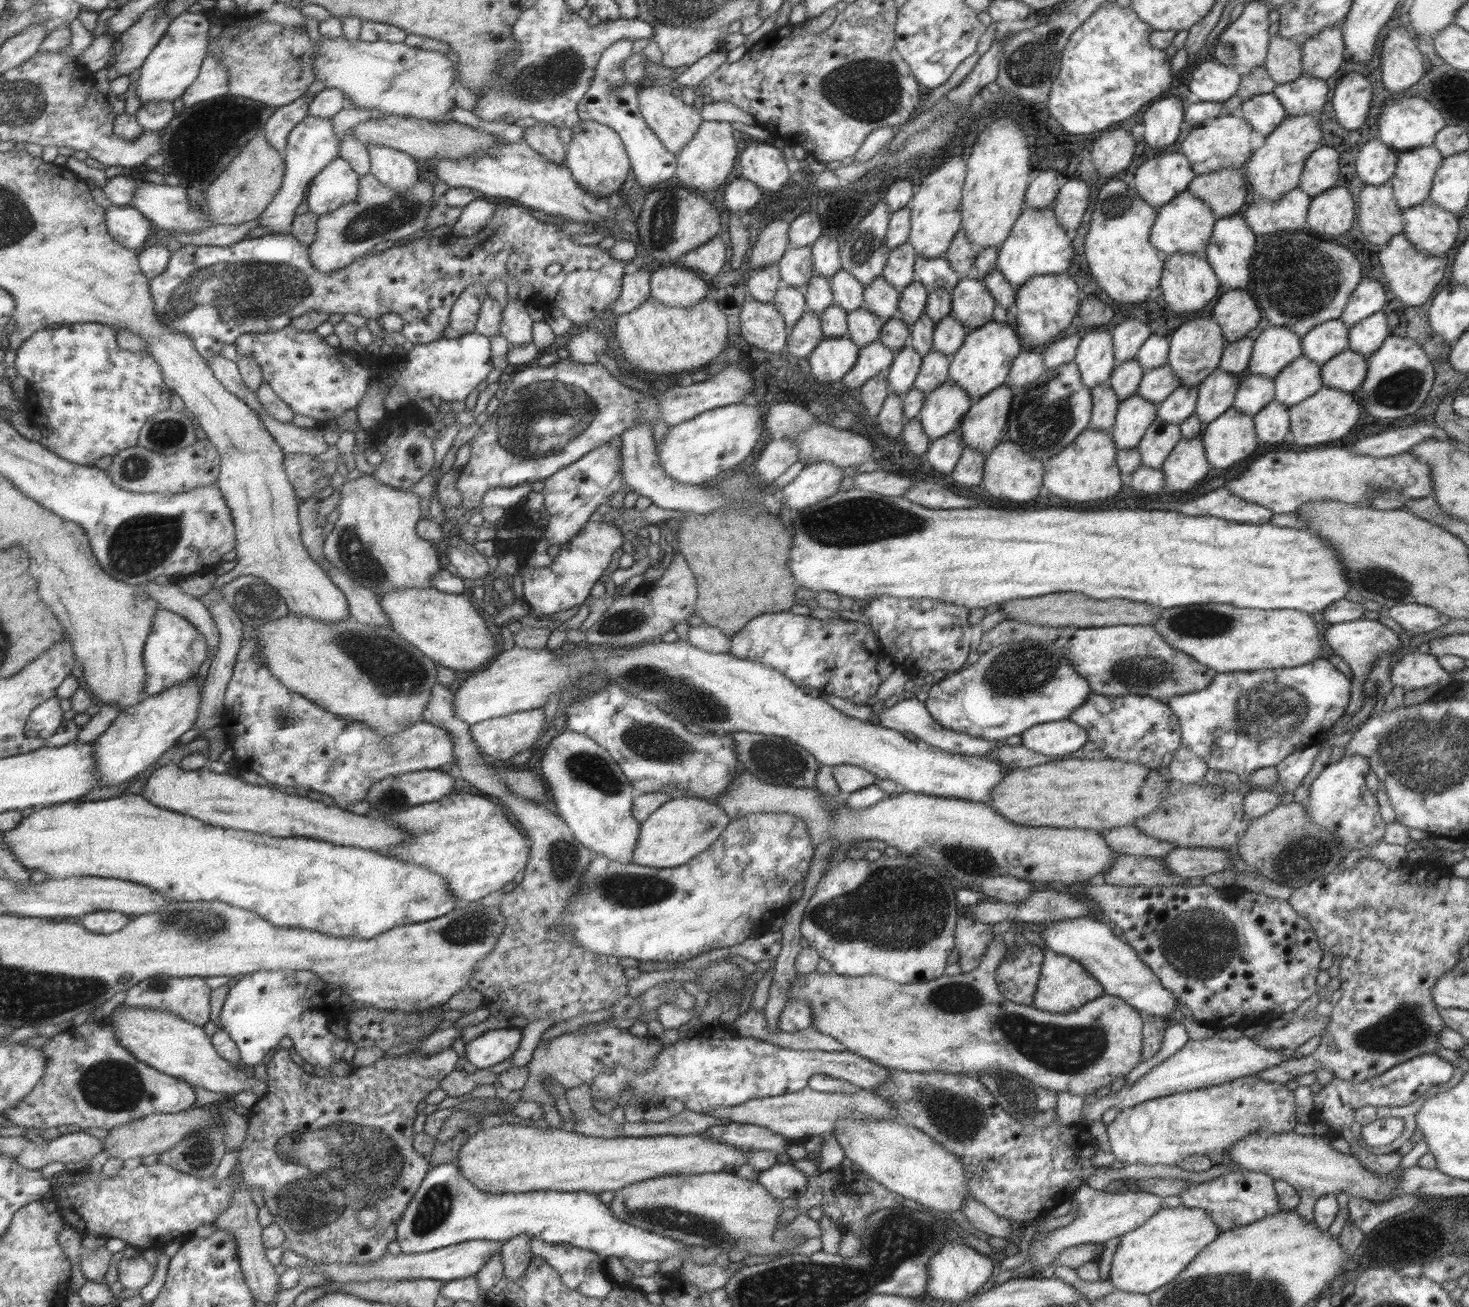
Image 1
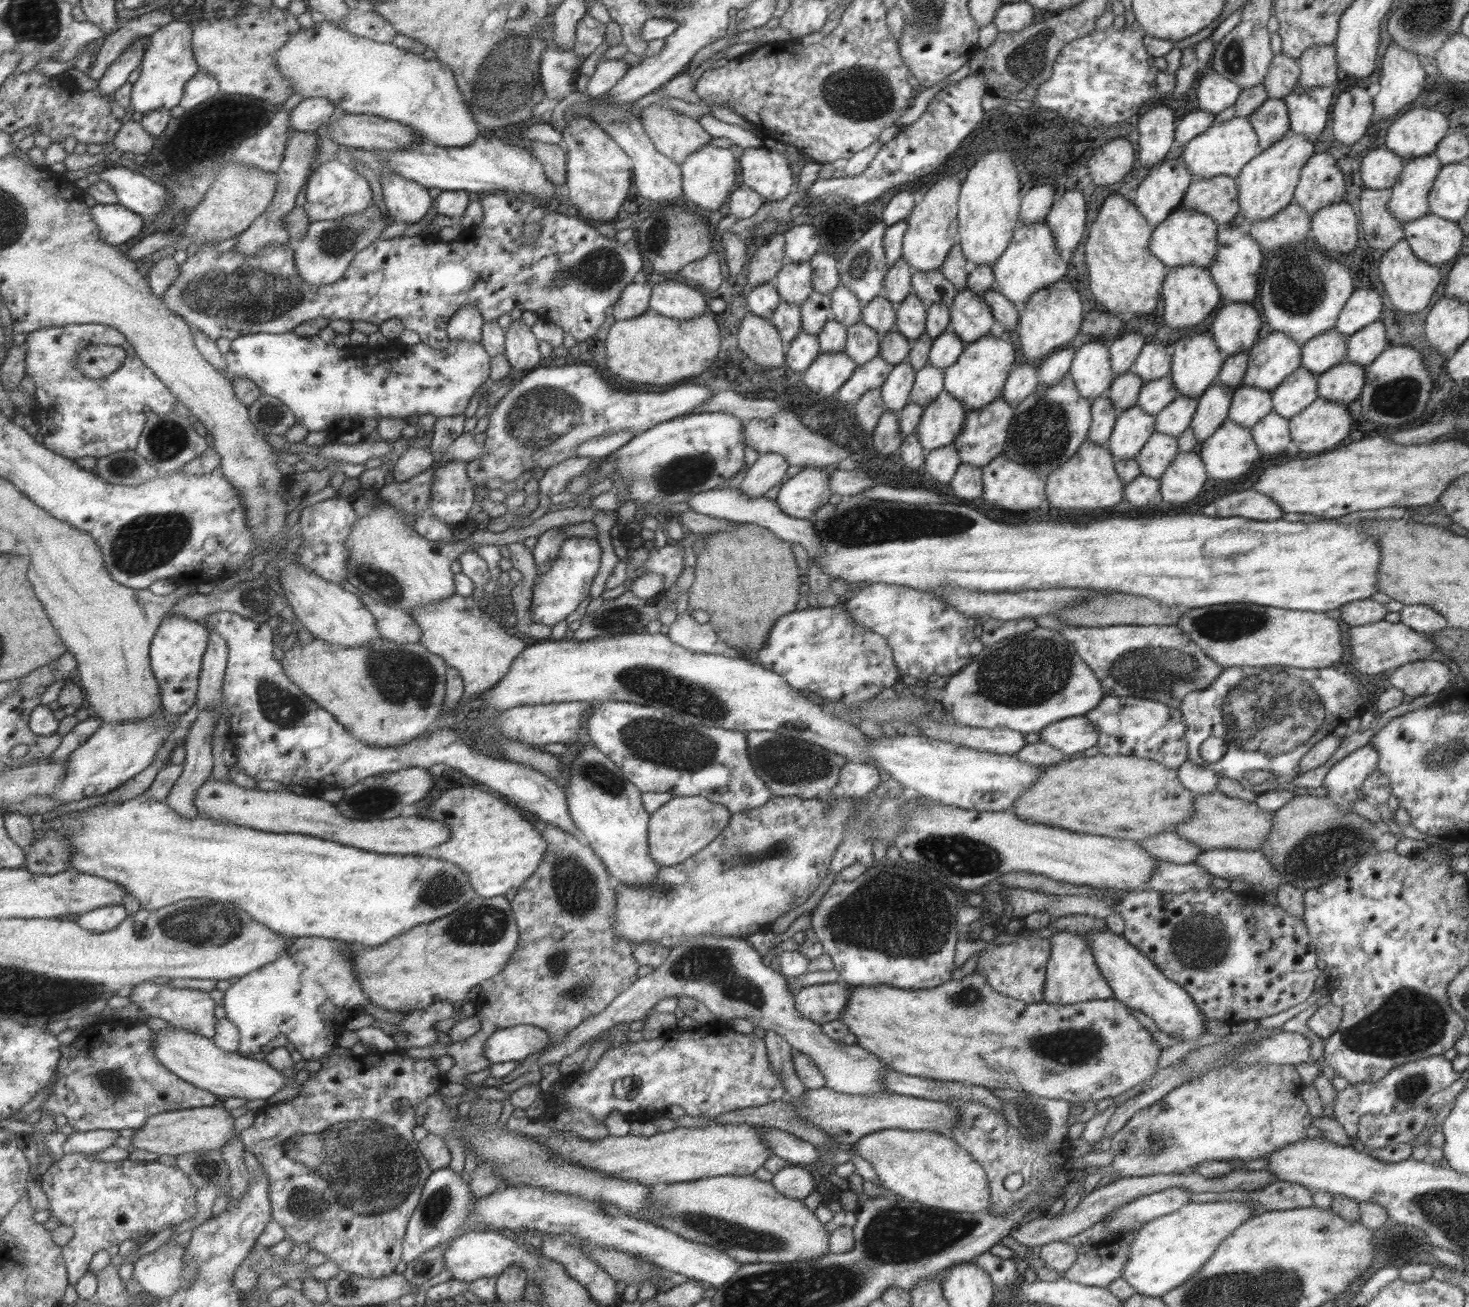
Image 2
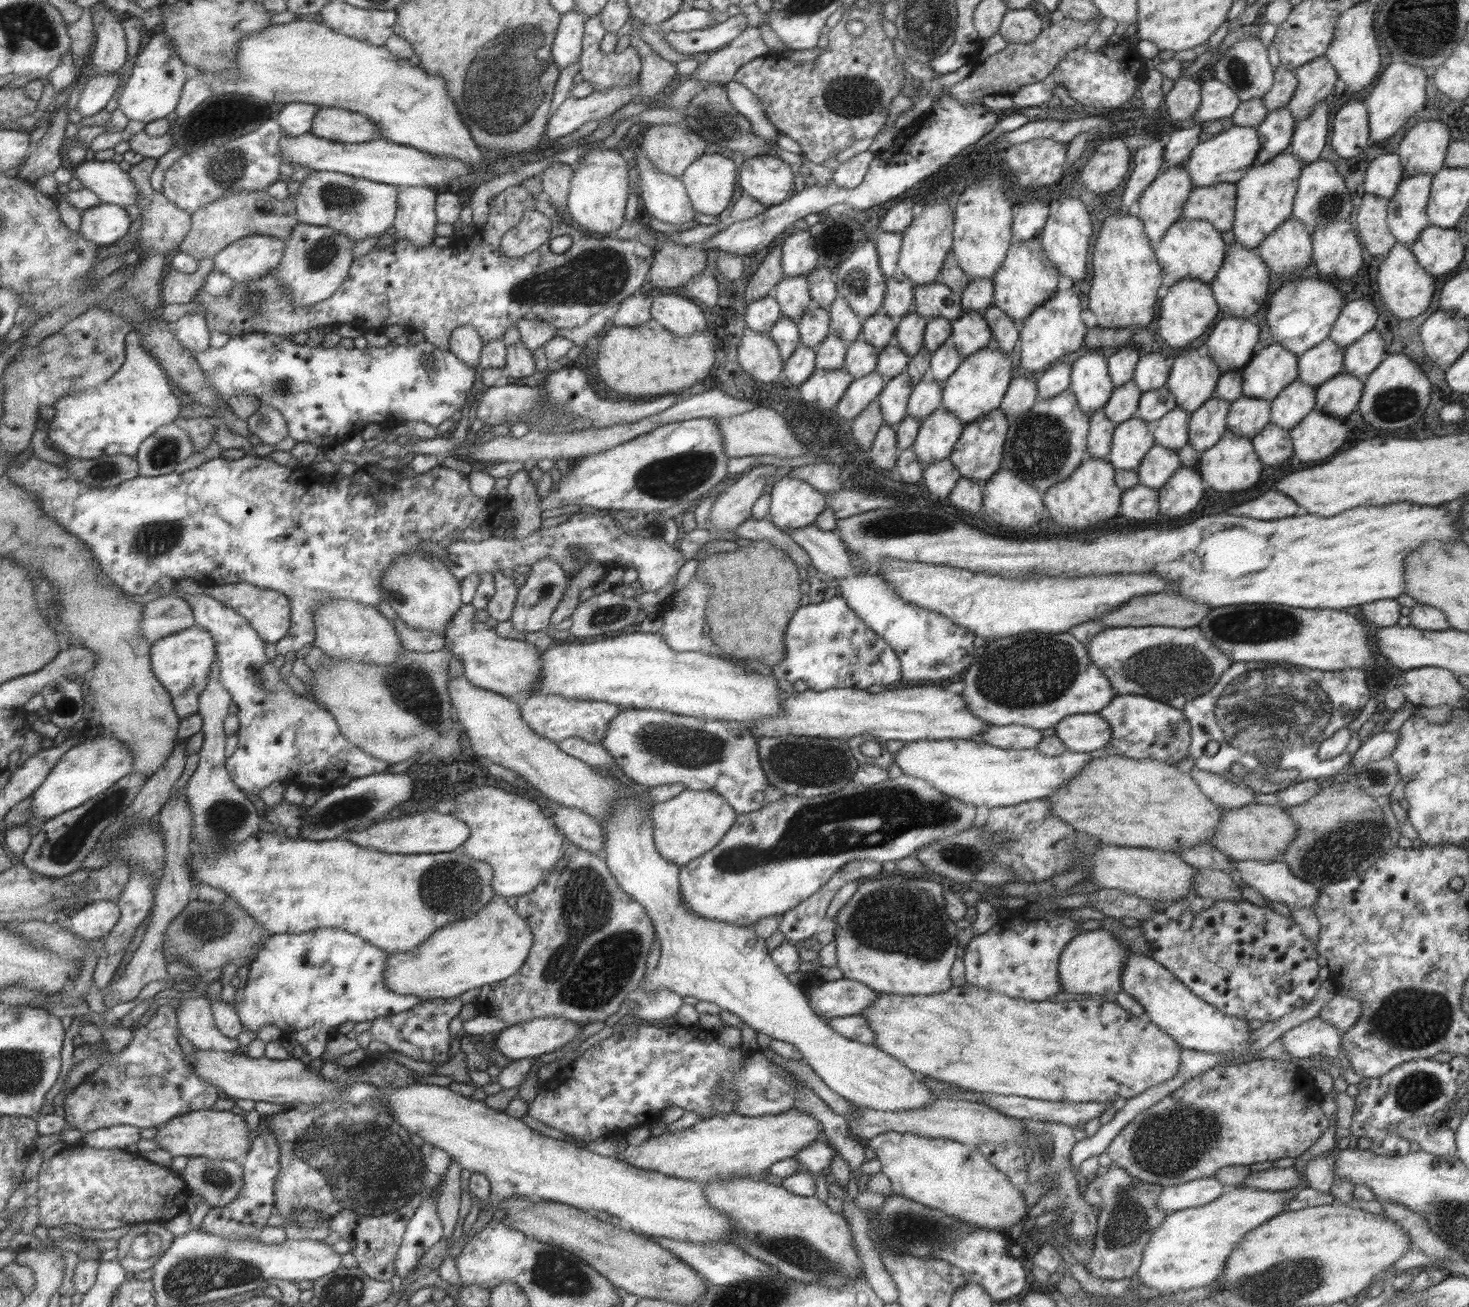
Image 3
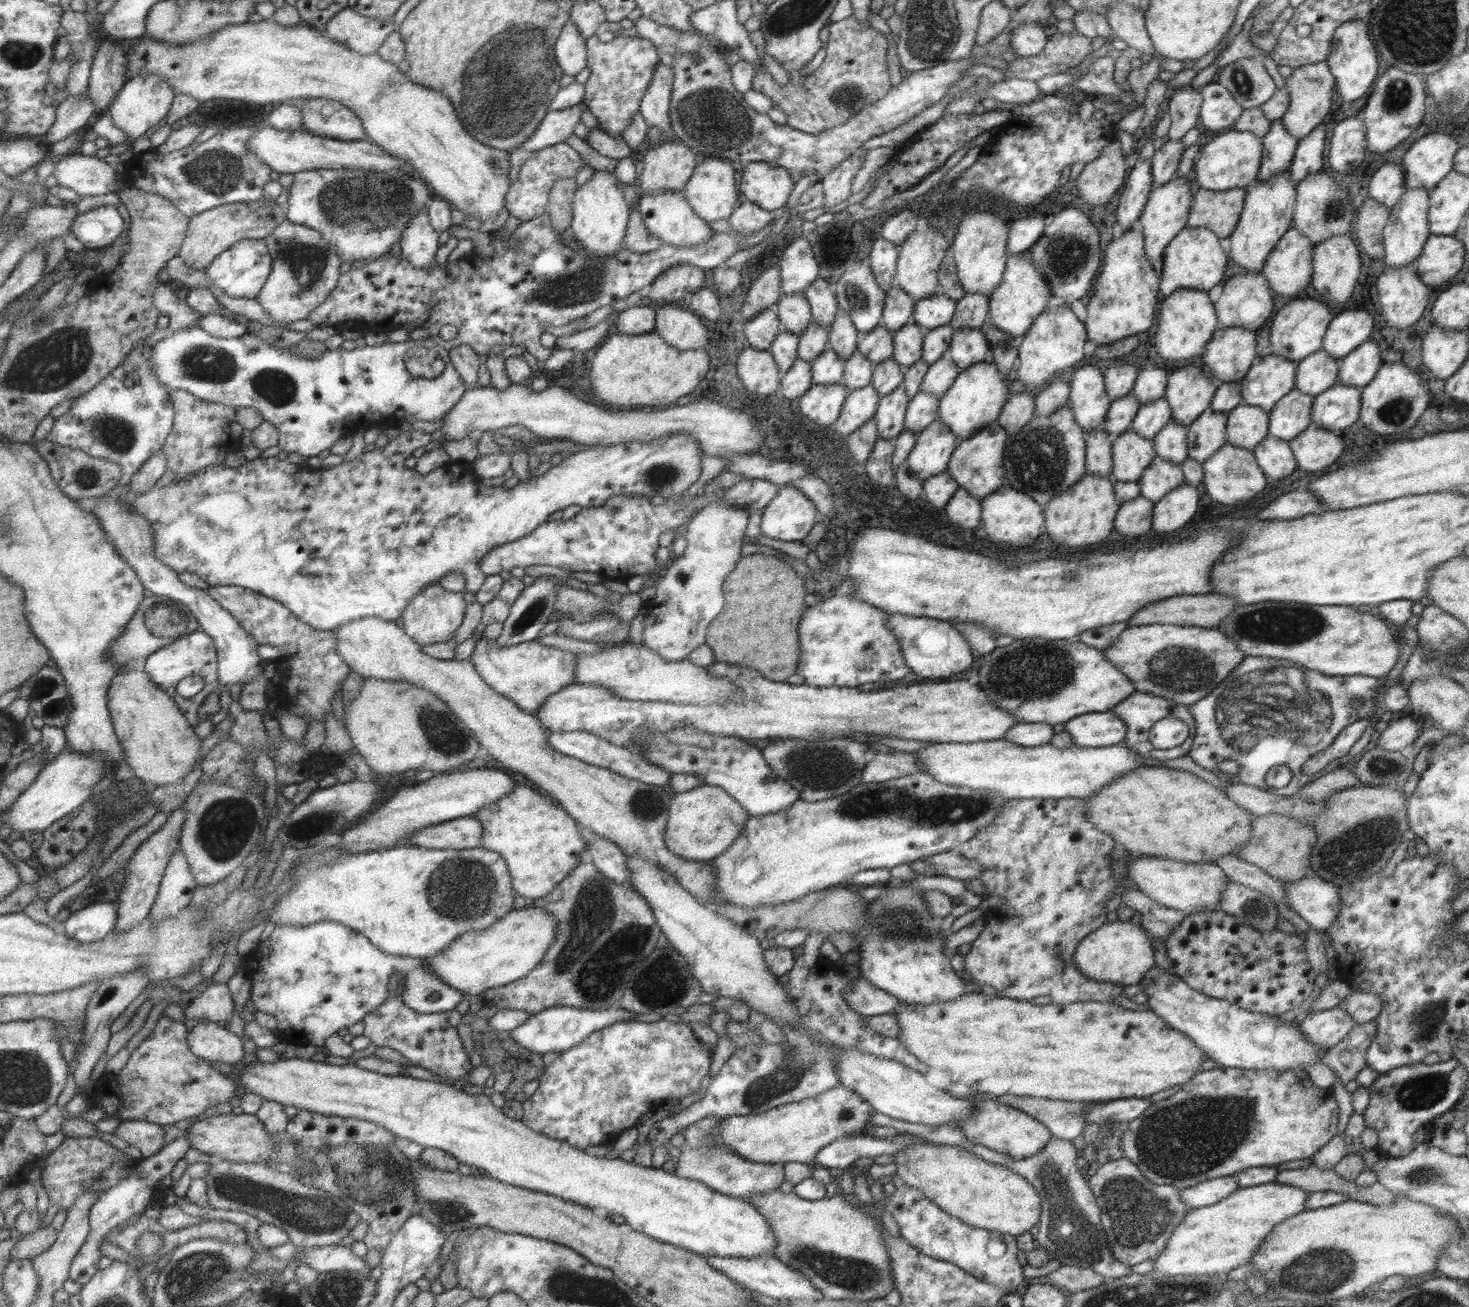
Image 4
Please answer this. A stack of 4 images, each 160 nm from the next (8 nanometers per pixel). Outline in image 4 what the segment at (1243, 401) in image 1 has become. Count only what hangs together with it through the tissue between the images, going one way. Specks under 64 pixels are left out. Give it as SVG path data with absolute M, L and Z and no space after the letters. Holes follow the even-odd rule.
M1240 404L1226 414L1226 442L1250 451L1268 435L1268 414L1257 406Z

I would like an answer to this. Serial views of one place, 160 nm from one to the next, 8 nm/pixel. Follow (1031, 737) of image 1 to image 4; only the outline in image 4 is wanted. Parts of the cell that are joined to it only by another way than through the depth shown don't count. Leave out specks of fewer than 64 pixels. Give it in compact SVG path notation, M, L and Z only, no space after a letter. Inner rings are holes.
M1110 710L1075 715L1063 724L1073 745L1081 748L1102 748L1122 744L1125 725Z

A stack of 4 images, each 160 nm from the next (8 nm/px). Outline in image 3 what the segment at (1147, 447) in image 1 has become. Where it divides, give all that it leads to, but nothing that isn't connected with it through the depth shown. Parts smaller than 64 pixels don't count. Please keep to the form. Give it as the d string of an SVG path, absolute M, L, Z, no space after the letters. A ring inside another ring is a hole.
M1153 443L1137 467L1138 483L1157 491L1181 465L1176 450Z

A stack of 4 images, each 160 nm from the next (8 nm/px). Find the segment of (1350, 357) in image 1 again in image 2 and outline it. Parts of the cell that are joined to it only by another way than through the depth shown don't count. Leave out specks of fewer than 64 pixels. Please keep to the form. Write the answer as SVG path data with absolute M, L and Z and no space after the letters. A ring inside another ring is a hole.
M1347 360L1325 370L1317 377L1317 392L1319 397L1349 404L1353 402L1364 385L1365 368Z

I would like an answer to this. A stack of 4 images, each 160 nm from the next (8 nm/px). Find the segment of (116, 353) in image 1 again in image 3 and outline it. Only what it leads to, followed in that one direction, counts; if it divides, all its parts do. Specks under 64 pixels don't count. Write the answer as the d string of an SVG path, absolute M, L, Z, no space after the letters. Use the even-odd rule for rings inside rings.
M132 332L126 339L126 363L121 372L112 376L105 385L86 392L71 392L55 402L55 414L47 421L47 438L54 443L54 450L75 458L99 458L103 455L126 454L136 456L141 443L161 425L176 422L180 417L181 401L176 396L175 386L163 372L160 362L142 345L143 333Z

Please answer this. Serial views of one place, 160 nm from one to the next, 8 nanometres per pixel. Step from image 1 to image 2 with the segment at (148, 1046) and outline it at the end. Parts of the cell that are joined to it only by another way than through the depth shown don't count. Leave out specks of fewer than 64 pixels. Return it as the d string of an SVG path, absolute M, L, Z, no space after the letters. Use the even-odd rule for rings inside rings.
M169 1024L166 1029L157 1031L152 1040L152 1046L154 1046L156 1057L161 1061L161 1064L164 1064L171 1072L174 1072L189 1084L197 1085L197 1088L203 1088L224 1098L246 1098L249 1101L267 1100L286 1084L286 1078L281 1076L280 1072L277 1072L272 1065L267 1064L264 1059L259 1061L251 1056L243 1055L239 1051L227 1052L225 1049L219 1048L214 1039L175 1025Z

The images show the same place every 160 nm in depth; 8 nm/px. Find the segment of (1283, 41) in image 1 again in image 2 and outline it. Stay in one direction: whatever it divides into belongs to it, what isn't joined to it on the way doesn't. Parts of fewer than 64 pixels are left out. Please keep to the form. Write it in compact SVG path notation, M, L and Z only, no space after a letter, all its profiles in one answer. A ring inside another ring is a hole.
M1282 52L1272 55L1269 70L1262 83L1269 98L1281 99L1298 84L1300 74L1298 59Z

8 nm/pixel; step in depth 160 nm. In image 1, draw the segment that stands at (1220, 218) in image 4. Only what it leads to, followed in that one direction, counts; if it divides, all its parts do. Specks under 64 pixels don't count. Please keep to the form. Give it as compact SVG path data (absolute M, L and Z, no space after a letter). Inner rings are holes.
M1233 167L1195 175L1186 189L1207 204L1217 219L1245 207L1246 182L1242 171Z

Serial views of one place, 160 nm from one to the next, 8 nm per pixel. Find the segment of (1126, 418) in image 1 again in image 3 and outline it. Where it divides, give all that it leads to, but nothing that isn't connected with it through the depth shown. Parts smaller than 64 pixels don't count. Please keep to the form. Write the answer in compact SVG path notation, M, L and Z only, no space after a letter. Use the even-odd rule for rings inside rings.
M1134 416L1127 420L1122 420L1119 424L1115 425L1110 451L1106 458L1114 469L1121 470L1137 470L1143 455L1152 447L1154 438L1152 433L1147 430L1147 423L1144 420Z

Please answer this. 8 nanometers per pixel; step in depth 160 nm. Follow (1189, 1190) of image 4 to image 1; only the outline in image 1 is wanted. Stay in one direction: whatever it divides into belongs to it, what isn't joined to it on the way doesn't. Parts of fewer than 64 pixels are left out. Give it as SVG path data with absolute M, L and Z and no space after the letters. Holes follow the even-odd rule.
M1087 1183L1077 1187L1073 1199L1077 1202L1078 1210L1073 1222L1063 1226L1063 1228L1051 1230L1043 1238L1033 1242L1033 1246L1029 1248L1025 1262L1033 1263L1031 1271L1036 1271L1037 1274L1040 1274L1043 1267L1047 1267L1047 1265L1055 1266L1057 1255L1066 1247L1105 1243L1111 1238L1120 1237L1128 1231L1142 1226L1149 1217L1157 1212L1161 1201L1161 1197L1147 1191L1125 1189L1123 1187L1119 1192L1105 1193L1104 1190L1099 1191L1089 1188Z

